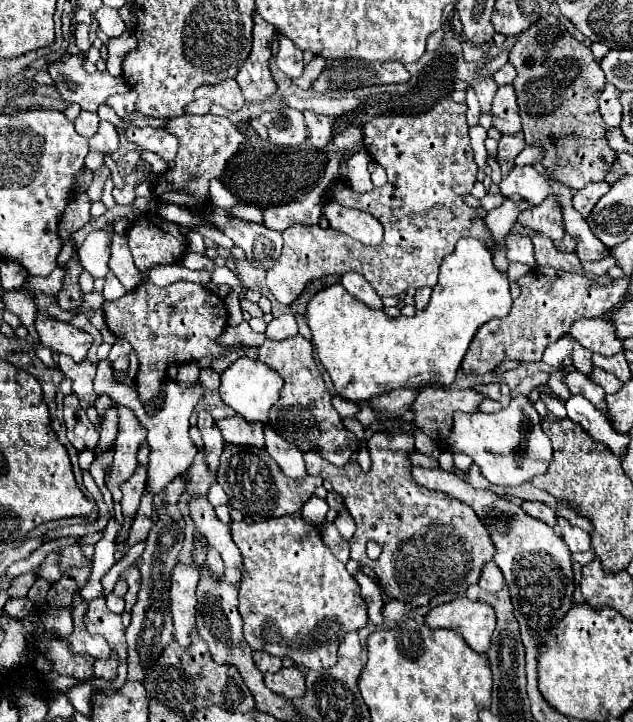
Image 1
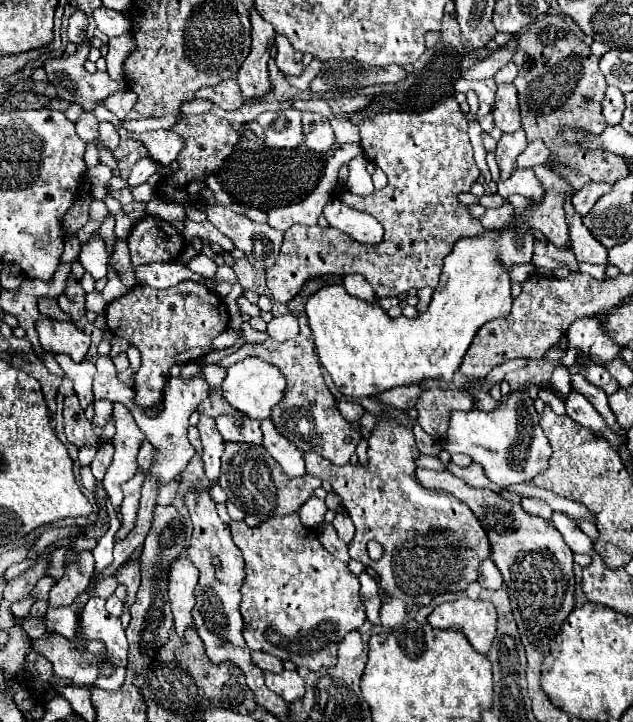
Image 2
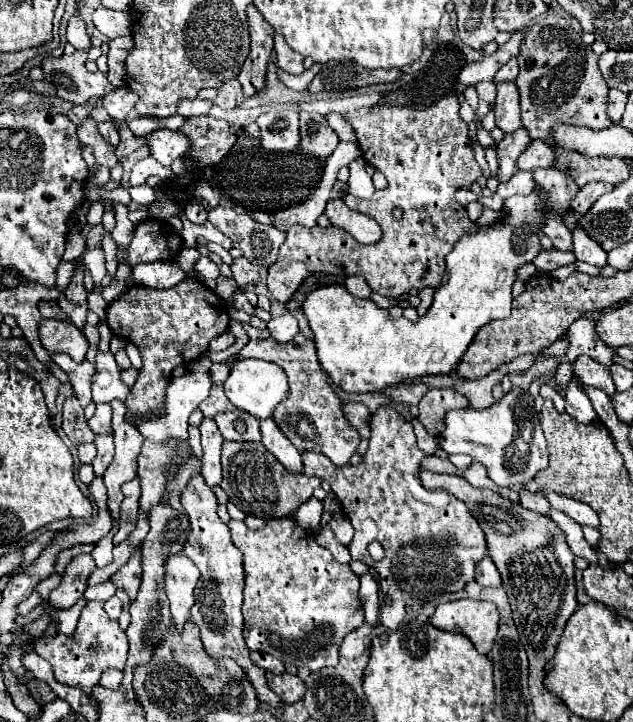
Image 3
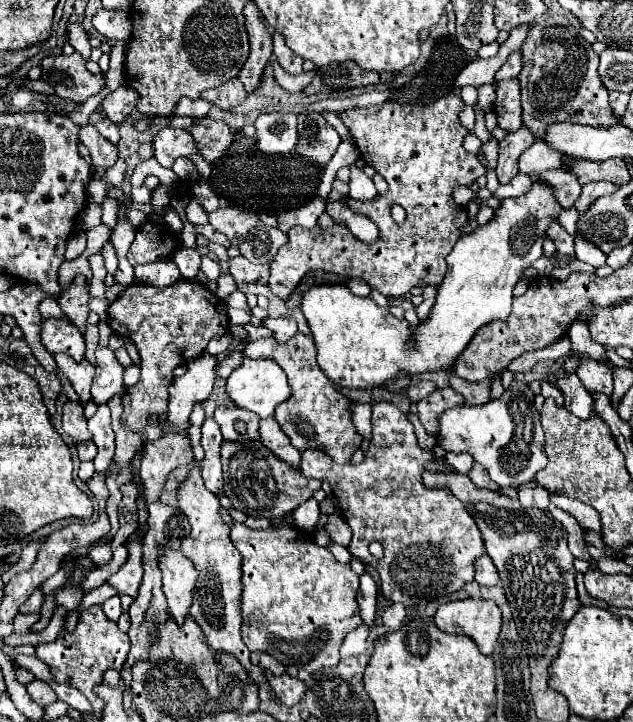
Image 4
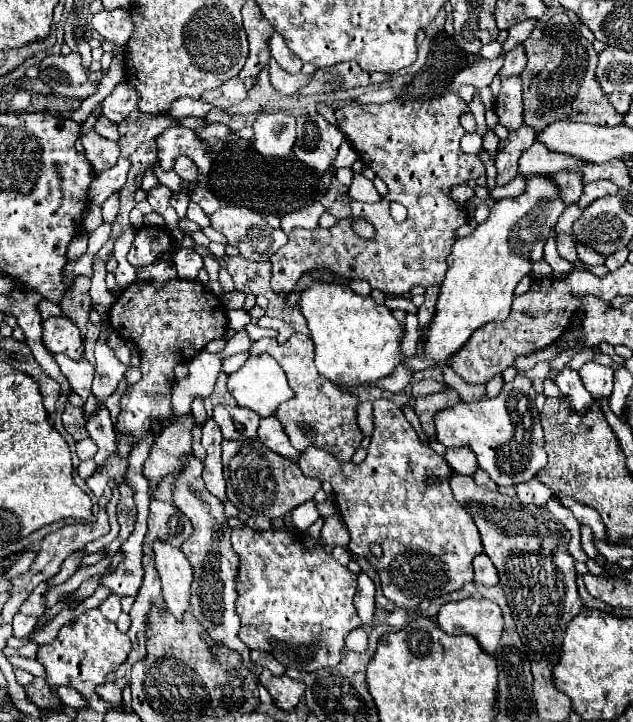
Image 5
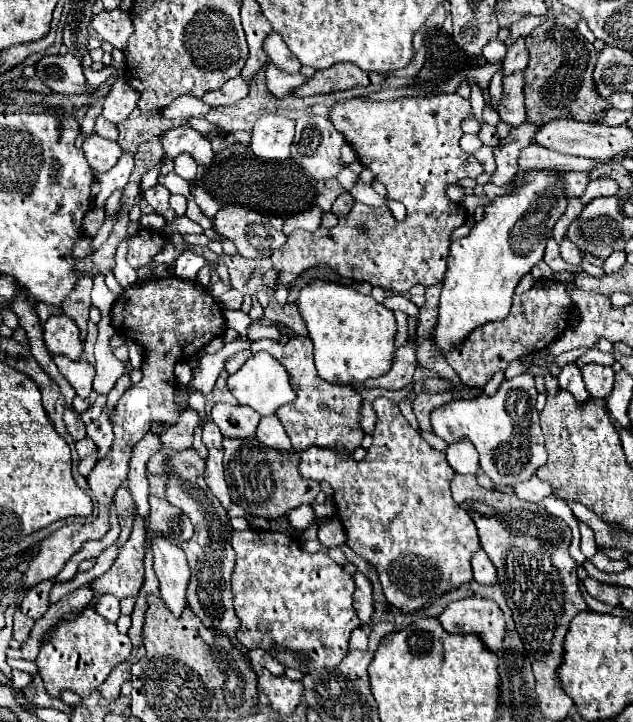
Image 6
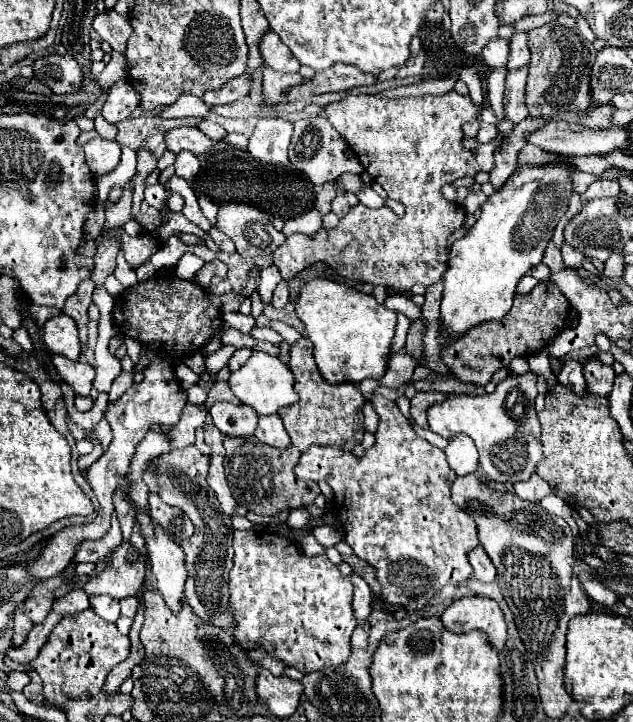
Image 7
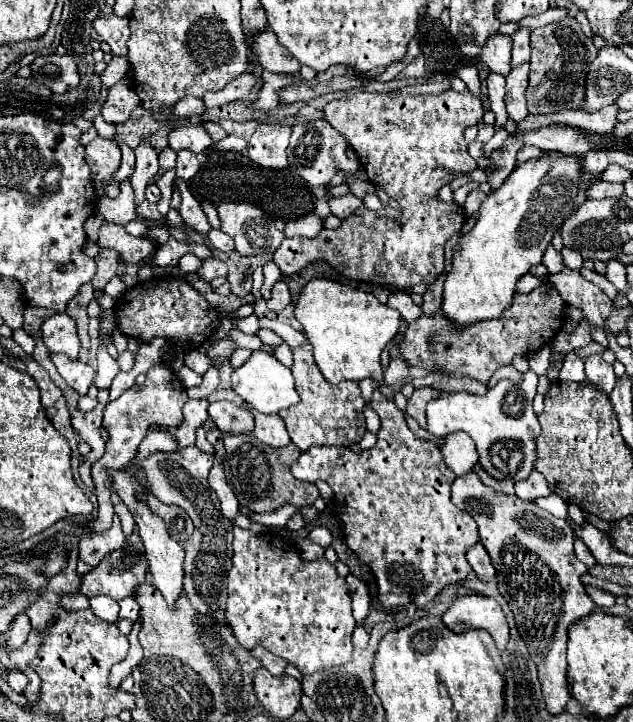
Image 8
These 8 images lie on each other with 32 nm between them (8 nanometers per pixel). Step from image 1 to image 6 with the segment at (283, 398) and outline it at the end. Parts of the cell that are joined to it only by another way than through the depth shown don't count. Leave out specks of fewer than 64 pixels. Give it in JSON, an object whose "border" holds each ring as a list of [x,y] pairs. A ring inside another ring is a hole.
{"border":[[[294,336],[286,344],[278,344],[274,340],[264,338],[252,342],[250,352],[272,354],[286,368],[290,376],[290,384],[296,392],[296,400],[292,400],[292,404],[280,406],[276,416],[286,428],[286,434],[290,436],[292,448],[296,452],[302,452],[310,446],[318,446],[318,448],[332,448],[344,454],[352,454],[362,444],[364,432],[360,428],[360,404],[362,404],[360,392],[354,388],[328,384],[318,376],[312,356],[312,340],[308,336]]]}

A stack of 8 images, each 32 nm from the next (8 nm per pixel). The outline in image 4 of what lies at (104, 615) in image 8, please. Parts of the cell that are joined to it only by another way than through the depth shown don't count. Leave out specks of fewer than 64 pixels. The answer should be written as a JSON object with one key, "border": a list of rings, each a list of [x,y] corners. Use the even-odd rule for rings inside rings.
{"border":[[[112,596],[108,598],[104,604],[102,604],[102,610],[104,614],[110,618],[110,620],[118,620],[120,618],[120,612],[122,612],[122,606],[120,606],[120,598],[118,596]]]}

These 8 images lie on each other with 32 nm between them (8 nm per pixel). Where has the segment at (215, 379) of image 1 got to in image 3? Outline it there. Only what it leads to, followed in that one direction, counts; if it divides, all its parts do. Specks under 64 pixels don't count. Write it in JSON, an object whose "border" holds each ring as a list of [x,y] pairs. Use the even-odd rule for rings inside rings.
{"border":[[[220,362],[220,364],[212,364],[212,366],[210,366],[208,376],[210,376],[212,384],[222,384],[222,382],[226,380],[228,372],[230,372],[230,366],[228,366],[228,364],[224,364],[224,362]]]}

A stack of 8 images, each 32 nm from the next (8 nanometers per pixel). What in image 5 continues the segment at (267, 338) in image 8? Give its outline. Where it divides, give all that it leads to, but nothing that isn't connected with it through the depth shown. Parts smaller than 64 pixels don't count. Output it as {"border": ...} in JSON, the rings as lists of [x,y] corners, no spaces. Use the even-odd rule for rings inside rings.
{"border":[[[248,324],[248,326],[246,326],[246,332],[248,332],[250,340],[260,340],[260,338],[264,338],[264,336],[276,338],[276,332],[274,332],[274,330],[262,328],[262,326],[258,326],[258,324]]]}

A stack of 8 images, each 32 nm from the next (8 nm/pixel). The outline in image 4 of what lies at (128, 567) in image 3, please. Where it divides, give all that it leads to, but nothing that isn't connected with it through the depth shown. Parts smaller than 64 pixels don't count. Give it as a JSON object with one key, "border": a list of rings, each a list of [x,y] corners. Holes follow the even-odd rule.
{"border":[[[132,534],[132,536],[128,538],[126,546],[128,546],[128,552],[130,552],[128,560],[122,564],[122,568],[120,568],[116,574],[112,574],[106,582],[112,584],[118,592],[128,594],[130,598],[136,598],[138,586],[140,586],[140,582],[142,582],[142,552],[140,552],[142,540],[140,540],[140,536]]]}

